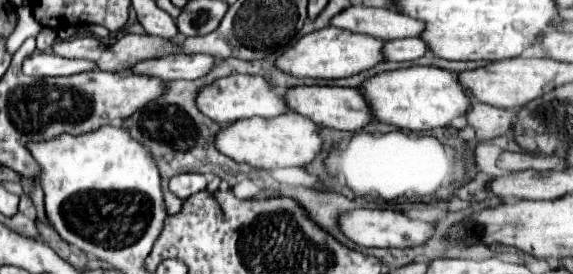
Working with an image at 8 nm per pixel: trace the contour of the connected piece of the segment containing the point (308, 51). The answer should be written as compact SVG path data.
M324 27L300 37L292 47L288 47L282 55L278 55L274 65L276 69L292 77L312 77L312 79L350 77L382 61L382 55L380 55L382 43L384 43L382 39L376 39L370 35L358 35L358 33L350 33L336 27Z

